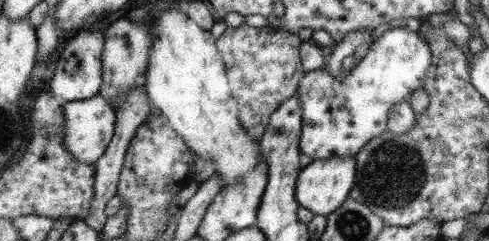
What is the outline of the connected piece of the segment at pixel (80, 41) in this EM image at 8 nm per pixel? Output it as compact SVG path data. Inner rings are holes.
M93 28L80 29L79 33L65 45L51 77L50 92L60 102L83 101L97 95L101 85L101 49L103 34Z

